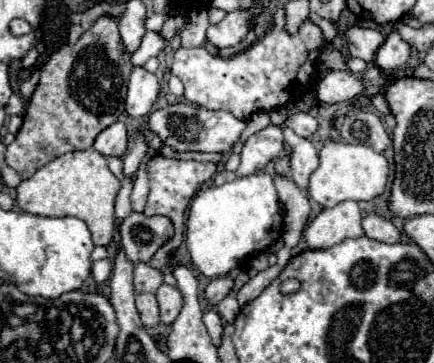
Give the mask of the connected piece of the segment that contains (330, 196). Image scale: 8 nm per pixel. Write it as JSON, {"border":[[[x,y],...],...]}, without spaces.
{"border":[[[326,140],[320,150],[320,166],[310,176],[308,196],[318,204],[322,204],[324,208],[334,208],[344,200],[370,202],[376,196],[384,194],[386,184],[388,184],[388,160],[384,154],[378,154],[364,144]]]}

